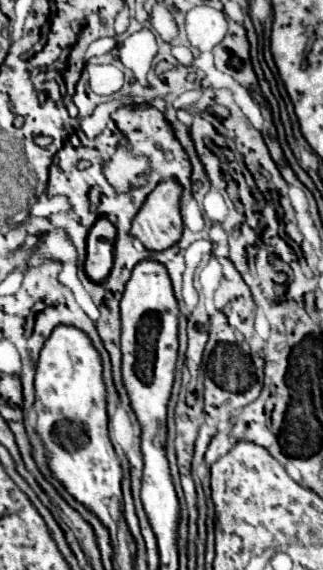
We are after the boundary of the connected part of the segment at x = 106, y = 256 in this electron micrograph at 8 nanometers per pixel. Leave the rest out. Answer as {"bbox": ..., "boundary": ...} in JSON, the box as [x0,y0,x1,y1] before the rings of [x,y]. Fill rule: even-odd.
{"bbox":[85,217,115,283],"boundary":[[[101,217],[89,231],[85,273],[93,283],[103,283],[113,267],[115,227],[107,217]]]}

